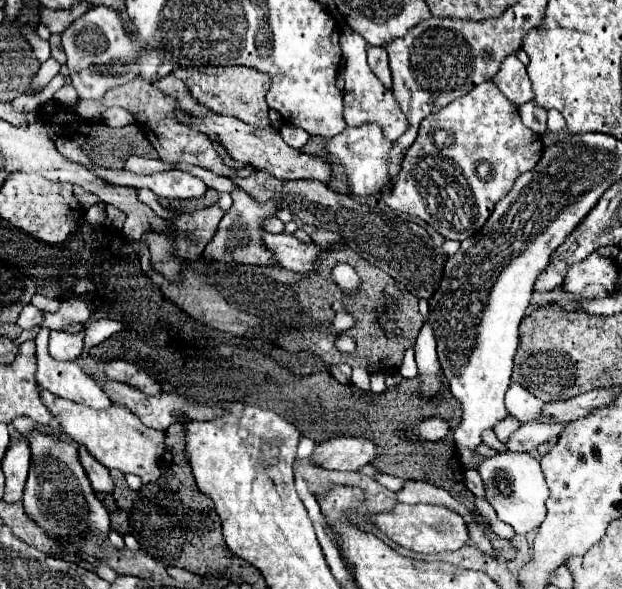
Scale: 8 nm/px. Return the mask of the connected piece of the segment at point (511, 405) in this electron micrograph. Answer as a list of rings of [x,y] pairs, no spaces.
[[[511,384],[505,395],[505,406],[508,412],[521,423],[536,421],[540,418],[544,402],[531,396],[523,386]]]

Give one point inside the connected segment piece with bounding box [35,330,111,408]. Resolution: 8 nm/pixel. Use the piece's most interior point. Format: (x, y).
(64, 379)

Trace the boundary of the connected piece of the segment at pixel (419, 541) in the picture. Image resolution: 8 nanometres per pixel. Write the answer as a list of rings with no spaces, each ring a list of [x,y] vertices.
[[[397,504],[387,512],[379,514],[369,514],[369,524],[377,526],[383,534],[387,534],[389,540],[397,542],[399,546],[421,552],[421,554],[433,554],[433,552],[443,552],[443,550],[459,550],[461,546],[467,544],[469,534],[465,520],[445,508],[445,506],[435,506],[435,504]]]

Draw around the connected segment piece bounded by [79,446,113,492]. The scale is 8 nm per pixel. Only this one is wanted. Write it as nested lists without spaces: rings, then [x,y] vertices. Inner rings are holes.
[[[85,446],[79,448],[79,458],[81,458],[83,468],[87,470],[87,476],[89,476],[89,480],[91,480],[93,490],[95,490],[95,492],[111,492],[111,490],[113,490],[113,480],[111,480],[111,476],[109,476],[109,470],[107,470],[101,462],[97,462],[97,460],[89,454],[89,450],[87,450]]]

